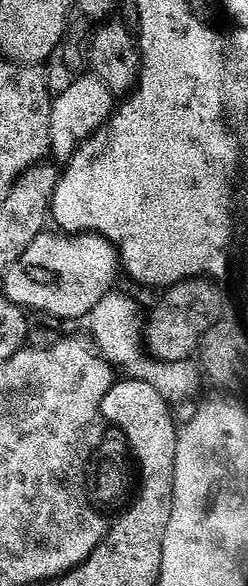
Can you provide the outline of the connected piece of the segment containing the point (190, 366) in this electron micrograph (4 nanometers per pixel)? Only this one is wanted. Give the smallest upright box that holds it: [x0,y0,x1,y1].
[84,290,202,423]

